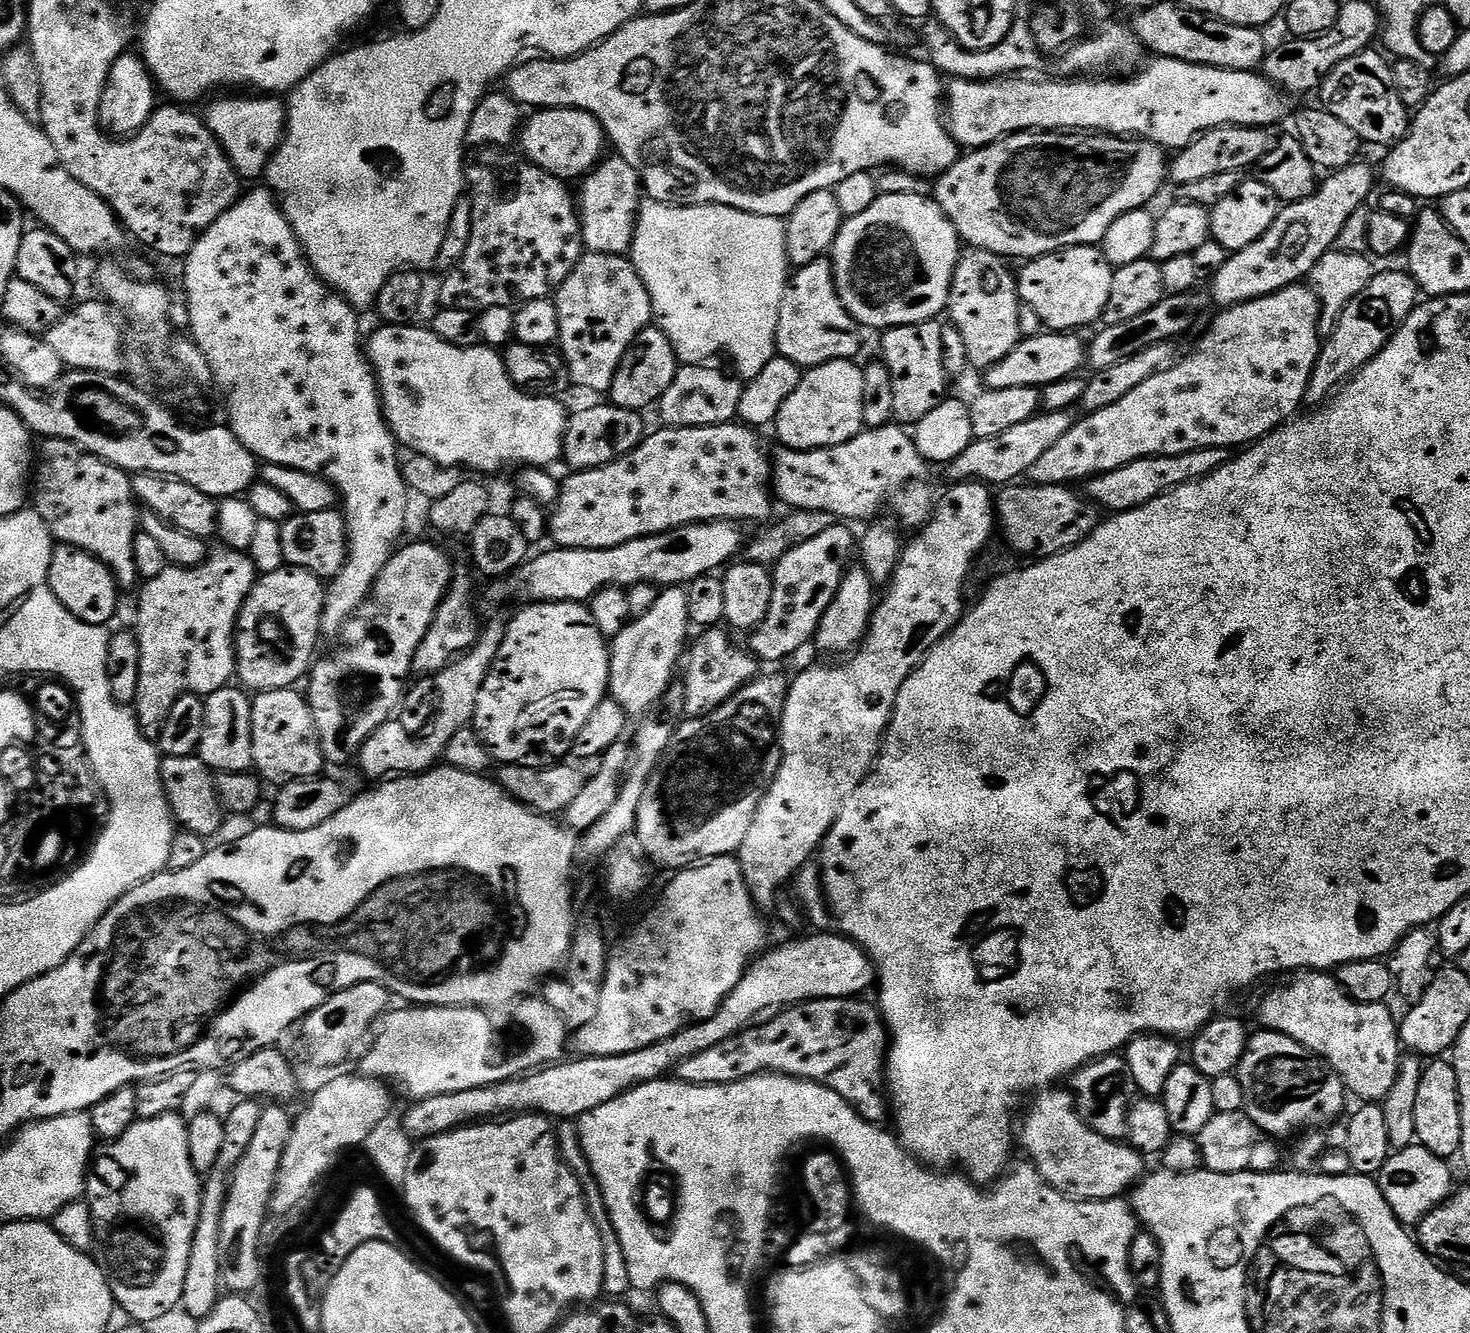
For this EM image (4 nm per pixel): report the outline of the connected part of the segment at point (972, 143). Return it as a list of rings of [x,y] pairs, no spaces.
[[[1156,58],[1153,61],[1152,65],[1149,63],[1147,66],[1141,67],[1131,79],[1058,78],[1058,80],[1044,80],[1041,84],[1036,80],[1020,80],[1024,78],[1001,78],[998,80],[953,79],[949,83],[952,85],[949,88],[947,85],[946,88],[946,127],[951,132],[952,137],[956,139],[957,145],[964,147],[965,144],[965,149],[968,150],[985,148],[987,144],[993,144],[996,140],[1001,140],[1003,136],[1008,136],[1012,132],[1030,132],[1033,130],[1083,130],[1086,132],[1102,132],[1110,136],[1133,136],[1142,140],[1153,140],[1165,150],[1179,150],[1185,148],[1191,140],[1196,139],[1199,133],[1206,132],[1210,128],[1220,128],[1224,124],[1241,124],[1247,128],[1273,126],[1272,124],[1278,123],[1284,116],[1285,93],[1259,71],[1232,72],[1228,68],[1211,68],[1210,66],[1191,64],[1190,62],[1182,62],[1171,58]]]

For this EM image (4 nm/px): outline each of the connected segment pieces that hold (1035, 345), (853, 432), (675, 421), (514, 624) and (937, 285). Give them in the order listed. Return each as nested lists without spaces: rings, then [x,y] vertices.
[[[1048,330],[1041,335],[1021,339],[1020,343],[1016,345],[1016,348],[1010,350],[1010,354],[1006,354],[1006,358],[999,360],[993,368],[987,369],[987,387],[1030,386],[1031,388],[1043,389],[1044,385],[1050,382],[1058,382],[1067,376],[1077,375],[1081,371],[1079,368],[1081,367],[1083,369],[1086,364],[1086,344],[1083,339],[1080,341],[1076,336],[1079,335]]]
[[[835,360],[807,369],[798,382],[798,390],[782,402],[774,421],[780,435],[779,443],[786,448],[805,452],[811,448],[829,448],[850,442],[864,428],[862,418],[863,367],[852,360]]]
[[[702,363],[677,367],[674,382],[670,382],[670,390],[666,390],[666,394],[662,394],[658,401],[661,425],[670,428],[697,428],[730,424],[737,419],[736,411],[744,384],[735,375],[727,376],[716,368],[708,367],[712,366]]]
[[[542,600],[525,603],[521,608],[524,609],[512,621],[507,621],[498,658],[494,658],[486,682],[482,682],[482,690],[478,690],[471,727],[475,728],[476,737],[486,746],[493,761],[500,760],[501,765],[546,768],[563,761],[571,753],[578,730],[586,726],[586,718],[594,714],[594,706],[609,695],[610,644],[598,630],[587,603]]]
[[[887,192],[877,196],[874,206],[862,214],[845,219],[830,253],[838,298],[861,329],[887,330],[937,319],[947,309],[948,291],[962,251],[960,236],[931,195]]]

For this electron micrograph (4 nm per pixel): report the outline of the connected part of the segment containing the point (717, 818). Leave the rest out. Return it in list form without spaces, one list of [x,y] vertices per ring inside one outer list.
[[[768,670],[765,676],[764,673],[757,674],[749,684],[722,702],[722,706],[705,716],[685,719],[677,727],[672,745],[658,765],[660,796],[655,790],[649,791],[638,806],[636,815],[634,837],[640,843],[639,851],[649,861],[652,859],[664,868],[679,870],[693,862],[739,853],[742,838],[746,838],[750,822],[754,822],[754,814],[780,769],[778,733],[790,680],[776,671],[780,670]]]

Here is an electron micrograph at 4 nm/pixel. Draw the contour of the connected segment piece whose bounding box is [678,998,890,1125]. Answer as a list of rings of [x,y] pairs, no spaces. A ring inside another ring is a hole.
[[[864,998],[805,1000],[803,1004],[791,1005],[760,1022],[765,1024],[749,1026],[734,1038],[718,1042],[718,1046],[714,1046],[713,1049],[706,1050],[703,1054],[694,1054],[694,1058],[688,1058],[680,1064],[679,1079],[686,1084],[733,1084],[761,1074],[797,1076],[799,1080],[812,1080],[834,1090],[847,1104],[856,1109],[859,1116],[872,1124],[883,1125],[884,1115],[887,1112],[889,1115],[890,1112],[890,1100],[886,1095],[886,1065],[890,1037],[879,1007],[875,1003],[867,1004],[866,1001]]]

